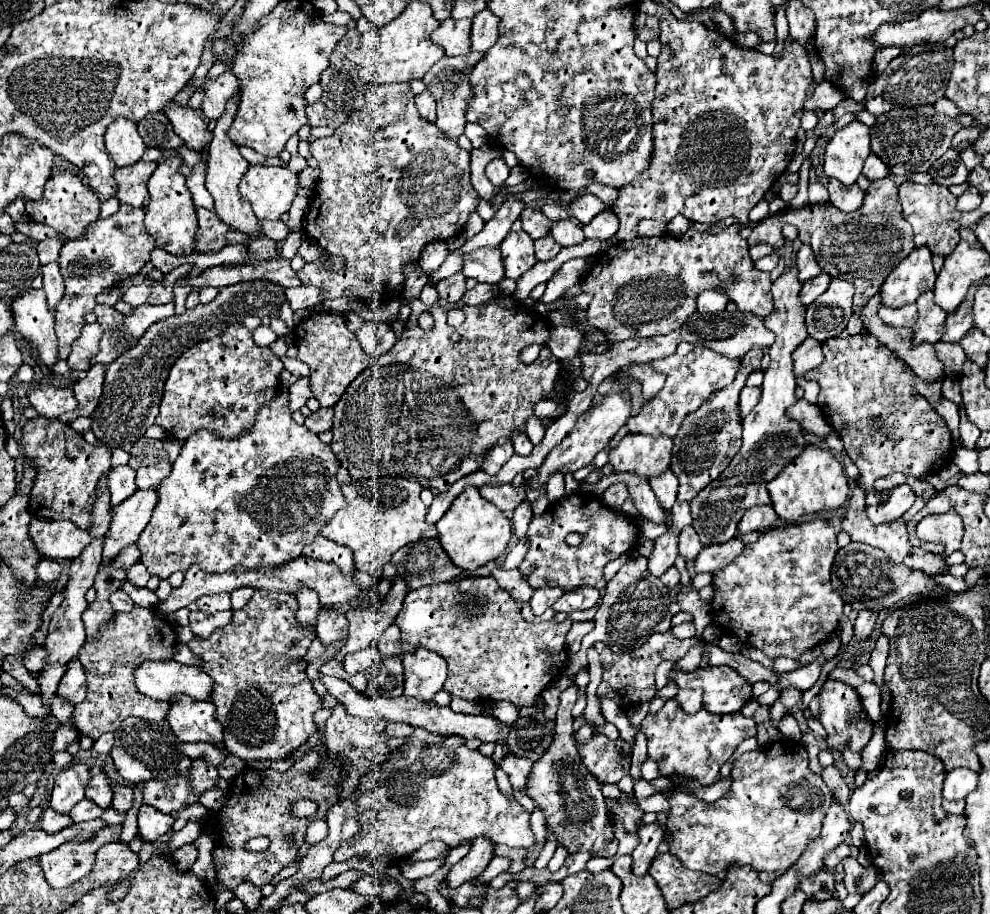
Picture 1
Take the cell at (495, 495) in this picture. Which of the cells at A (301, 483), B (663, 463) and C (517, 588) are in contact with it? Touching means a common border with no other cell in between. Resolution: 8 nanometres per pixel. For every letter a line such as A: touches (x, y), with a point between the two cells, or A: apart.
A: apart
B: apart
C: apart

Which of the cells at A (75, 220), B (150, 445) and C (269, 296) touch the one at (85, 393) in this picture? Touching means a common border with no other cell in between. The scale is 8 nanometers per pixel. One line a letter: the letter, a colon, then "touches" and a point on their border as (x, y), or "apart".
A: apart
B: apart
C: touches (102, 390)

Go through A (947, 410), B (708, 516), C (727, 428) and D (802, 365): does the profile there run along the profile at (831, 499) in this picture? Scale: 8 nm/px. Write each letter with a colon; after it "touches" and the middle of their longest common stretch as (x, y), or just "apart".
A: apart
B: touches (781, 471)
C: apart
D: apart

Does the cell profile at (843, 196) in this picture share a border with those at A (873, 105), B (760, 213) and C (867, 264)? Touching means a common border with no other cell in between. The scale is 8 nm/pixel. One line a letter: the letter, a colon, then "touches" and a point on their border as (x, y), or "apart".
A: apart
B: apart
C: touches (850, 211)

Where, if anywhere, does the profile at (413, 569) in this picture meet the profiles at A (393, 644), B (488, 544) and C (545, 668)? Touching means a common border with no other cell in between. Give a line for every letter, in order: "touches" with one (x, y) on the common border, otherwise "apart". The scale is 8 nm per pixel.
A: apart
B: touches (448, 555)
C: touches (431, 583)

